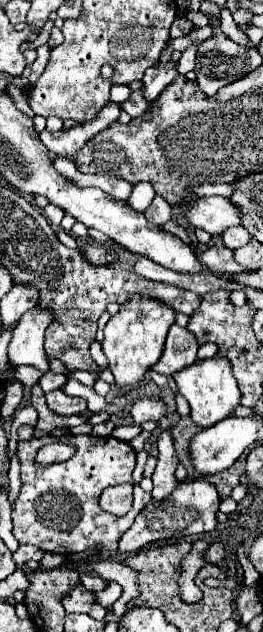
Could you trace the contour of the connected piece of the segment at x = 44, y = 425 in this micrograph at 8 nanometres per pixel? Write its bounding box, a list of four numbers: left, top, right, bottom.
[31,383,90,433]

